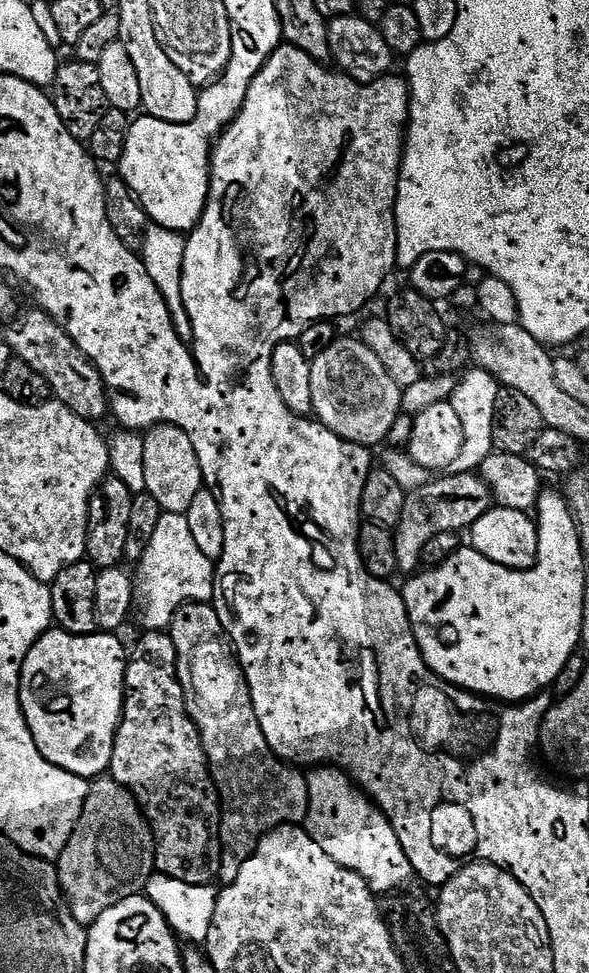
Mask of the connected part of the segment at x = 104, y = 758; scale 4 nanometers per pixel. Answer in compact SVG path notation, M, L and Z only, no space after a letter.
M56 626L41 636L24 663L24 716L36 743L47 760L75 776L100 778L112 767L130 665L130 655L118 637L103 630L79 636Z

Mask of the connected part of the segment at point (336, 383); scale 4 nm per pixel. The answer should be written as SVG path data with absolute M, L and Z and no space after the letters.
M336 340L329 348L311 357L314 416L319 423L337 432L341 440L373 446L389 439L391 428L402 415L404 393L377 354L363 340Z

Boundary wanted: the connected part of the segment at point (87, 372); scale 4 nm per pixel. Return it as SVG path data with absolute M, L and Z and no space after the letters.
M37 310L26 313L17 322L16 329L7 333L6 339L19 359L25 360L31 368L47 378L59 403L68 405L77 414L93 422L100 422L104 415L109 415L110 393L104 376L72 340L64 325L52 319L47 312Z

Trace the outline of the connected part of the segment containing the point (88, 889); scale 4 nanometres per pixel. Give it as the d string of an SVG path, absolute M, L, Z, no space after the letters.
M100 778L91 785L88 794L88 807L84 813L82 827L68 843L68 849L59 857L60 886L72 909L72 915L81 924L91 925L106 910L131 896L141 895L145 891L148 879L158 868L157 838L149 817L144 817L145 809L137 793L125 788L111 778Z

